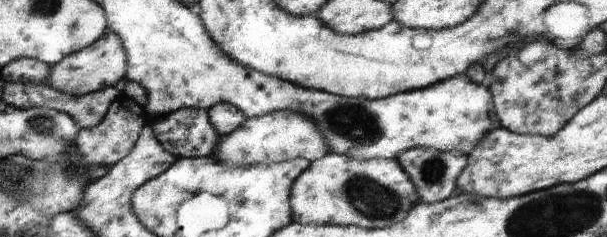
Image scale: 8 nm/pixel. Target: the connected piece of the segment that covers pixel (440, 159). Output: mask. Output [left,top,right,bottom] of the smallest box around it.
[395,148,468,204]

